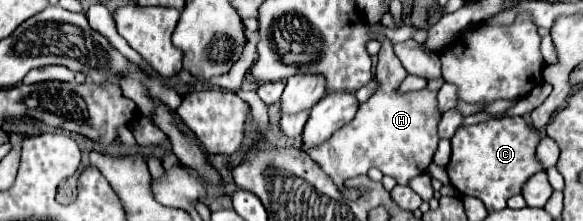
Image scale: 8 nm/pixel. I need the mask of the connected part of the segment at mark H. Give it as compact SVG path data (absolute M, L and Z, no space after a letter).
M367 21L367 25L371 27L369 31L373 35L377 31L379 37L375 37L375 39L381 43L379 63L377 63L377 73L375 73L375 79L379 81L379 89L365 103L361 103L361 109L357 111L357 117L349 125L345 125L337 133L333 133L331 139L327 139L325 143L321 143L313 149L303 147L303 145L299 145L297 149L307 153L313 161L317 161L325 169L325 173L329 173L329 177L333 177L333 181L337 181L337 185L341 185L345 179L367 173L371 167L377 167L377 169L383 171L383 175L391 175L397 183L407 185L407 181L411 177L421 175L421 173L427 171L429 163L433 161L433 153L437 149L437 143L439 143L439 135L437 135L437 121L439 121L437 93L421 89L421 91L411 91L411 93L399 95L397 87L405 79L405 69L403 69L401 61L397 59L397 55L393 53L393 43L387 37L383 37L383 33L381 33L383 25L381 23L371 23L371 21Z

